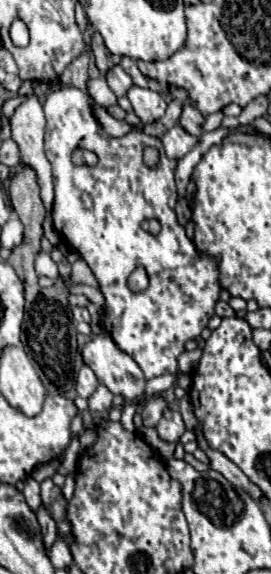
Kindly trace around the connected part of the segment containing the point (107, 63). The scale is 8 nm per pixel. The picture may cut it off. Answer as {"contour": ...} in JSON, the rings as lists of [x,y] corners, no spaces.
{"contour":[[[98,33],[92,35],[92,53],[94,53],[94,57],[96,57],[96,67],[98,67],[102,73],[106,73],[108,69],[112,69],[114,65],[118,65],[118,63],[122,61],[122,57],[112,55],[112,53],[106,49],[106,45],[104,45],[104,41],[102,41],[102,37],[100,37]]]}

